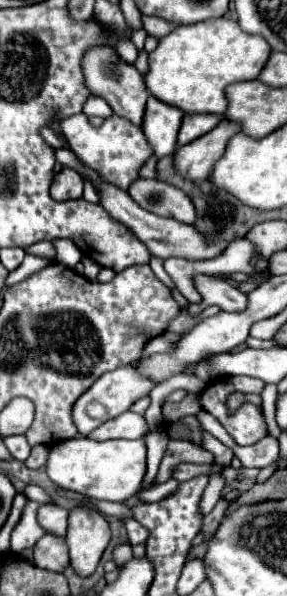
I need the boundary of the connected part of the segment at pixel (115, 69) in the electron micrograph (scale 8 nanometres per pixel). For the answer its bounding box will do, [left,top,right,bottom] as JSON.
[81,45,149,125]

